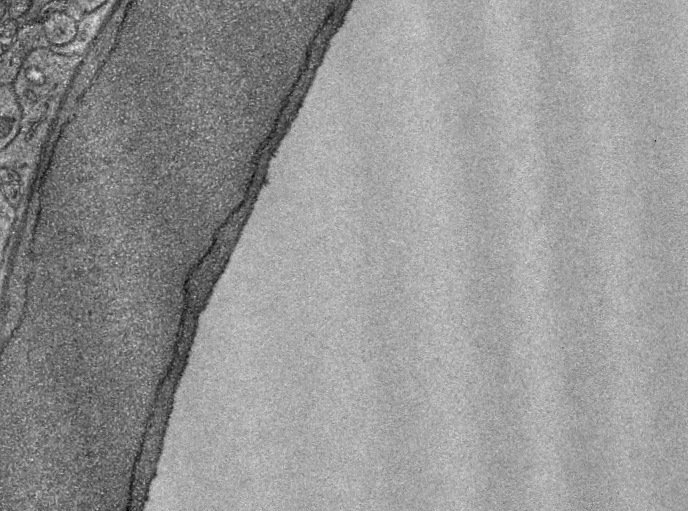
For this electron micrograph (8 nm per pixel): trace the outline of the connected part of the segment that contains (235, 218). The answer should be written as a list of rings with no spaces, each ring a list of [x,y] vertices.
[[[257,151],[254,168],[252,169],[252,175],[241,203],[227,216],[226,220],[220,225],[214,235],[212,242],[210,243],[208,250],[204,253],[204,255],[189,273],[186,281],[186,311],[184,310],[182,317],[183,327],[194,327],[194,329],[196,329],[197,318],[205,307],[213,285],[226,266],[230,253],[235,243],[237,242],[237,239],[239,238],[243,225],[251,213],[253,204],[258,195],[258,189],[265,182],[267,175],[266,167],[268,164],[269,155],[270,151]]]

